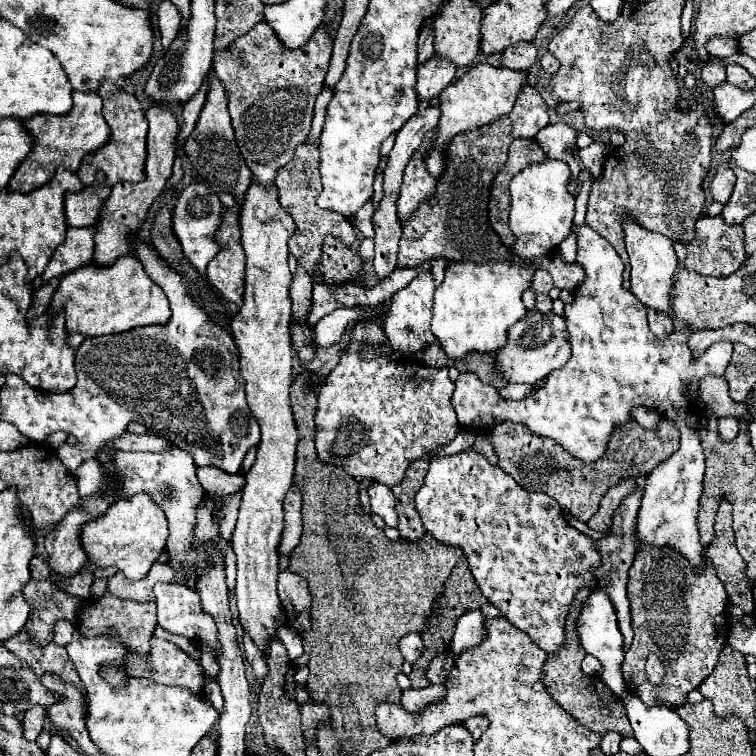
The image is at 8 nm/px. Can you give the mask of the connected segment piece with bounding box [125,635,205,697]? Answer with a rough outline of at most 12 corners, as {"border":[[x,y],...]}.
{"border":[[151,637],[129,651],[129,677],[179,685],[205,697],[203,667],[175,643]]}

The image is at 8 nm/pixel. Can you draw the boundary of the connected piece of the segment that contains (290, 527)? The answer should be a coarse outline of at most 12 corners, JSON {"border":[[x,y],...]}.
{"border":[[285,497],[285,529],[279,557],[289,557],[301,537],[301,499]]}

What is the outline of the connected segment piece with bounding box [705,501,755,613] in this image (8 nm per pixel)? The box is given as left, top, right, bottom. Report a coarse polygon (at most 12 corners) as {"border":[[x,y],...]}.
{"border":[[719,503],[705,553],[729,603],[755,609],[747,563],[735,547],[731,503]]}

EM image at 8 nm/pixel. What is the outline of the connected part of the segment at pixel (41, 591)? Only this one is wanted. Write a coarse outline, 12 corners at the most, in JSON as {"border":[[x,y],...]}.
{"border":[[29,579],[23,631],[35,645],[59,619],[75,623],[83,601],[51,581]]}

